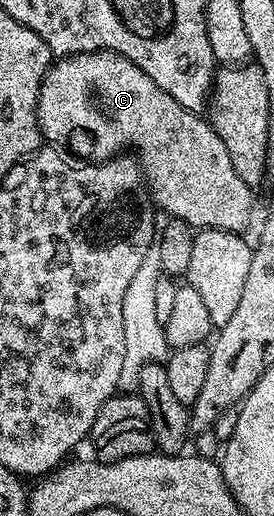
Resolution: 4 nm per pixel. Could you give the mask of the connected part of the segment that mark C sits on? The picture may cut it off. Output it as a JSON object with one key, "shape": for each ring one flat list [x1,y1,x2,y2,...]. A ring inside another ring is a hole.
{"shape":[[100,49,98,53,72,53,60,56,52,64,51,68,47,70,46,75,43,76,35,114,39,116,39,132,42,140,48,146,60,151,66,151,72,158,78,159,80,162,98,163,110,161,111,158,120,156,124,151,139,149,137,160,143,169,145,184,150,192,152,202,162,212,164,209,165,212,171,213,167,215,170,215,172,218,184,221,186,225,190,225,196,230,220,229,221,231,242,234,244,231,247,231,243,229,250,227,251,208,255,205,254,199,251,198,251,193,253,193,252,186,247,185,245,179,241,179,241,175,237,175,237,170,233,168,233,159,229,159,229,151,225,147,225,143,221,143,221,135,217,135,217,131,212,127,210,120,204,119,198,113,191,113,185,107,181,107,181,103,177,103,177,99,173,99,173,95,161,91,161,87,157,87,157,83,153,83,153,79,149,79,149,75,145,75,145,71,141,71,141,67,137,67,119,53,111,53,107,49]]}

